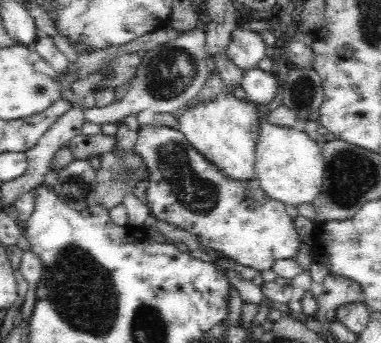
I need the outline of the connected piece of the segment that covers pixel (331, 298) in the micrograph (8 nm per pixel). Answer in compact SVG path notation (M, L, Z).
M328 274L321 284L314 286L313 294L318 303L315 317L333 319L339 304L359 303L365 299L362 287L350 279Z

